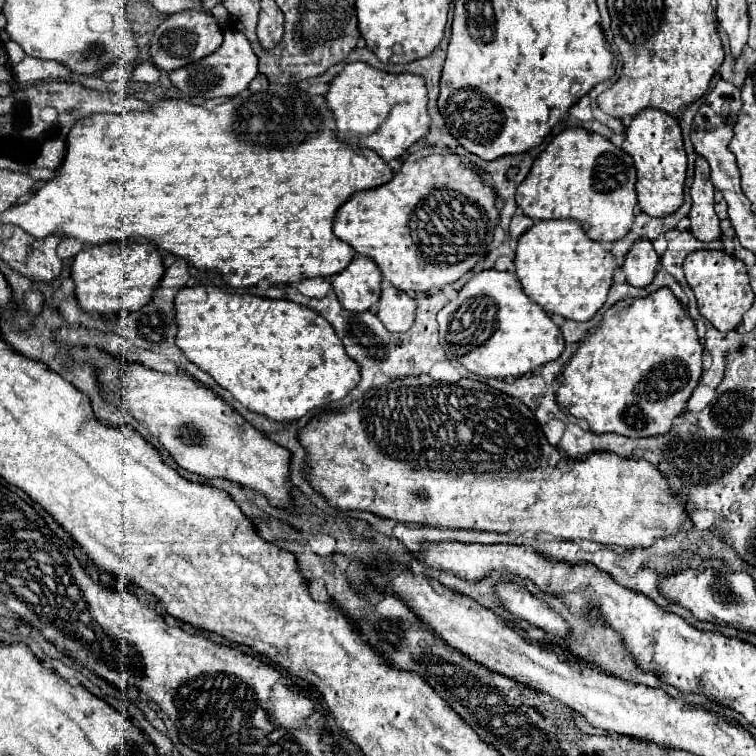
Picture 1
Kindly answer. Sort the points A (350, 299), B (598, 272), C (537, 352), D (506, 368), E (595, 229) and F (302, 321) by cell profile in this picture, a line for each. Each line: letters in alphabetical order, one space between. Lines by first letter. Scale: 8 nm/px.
A
B
C D
E
F

